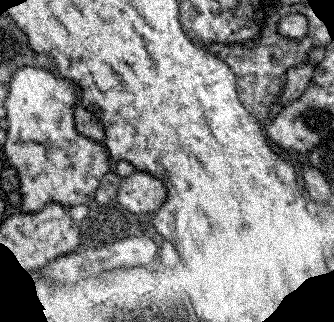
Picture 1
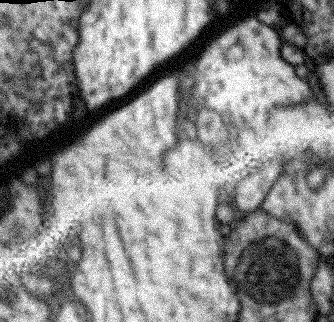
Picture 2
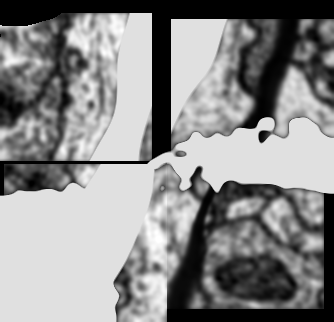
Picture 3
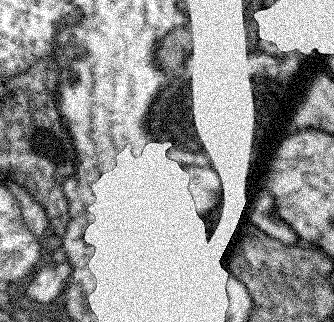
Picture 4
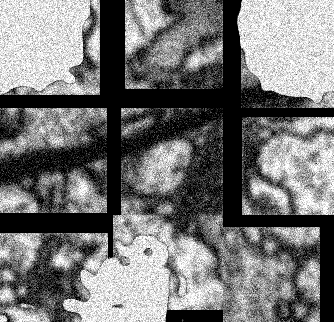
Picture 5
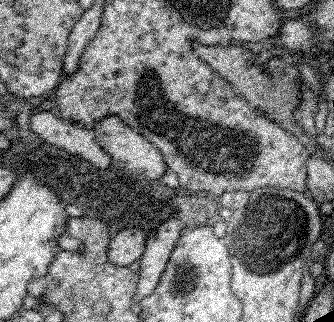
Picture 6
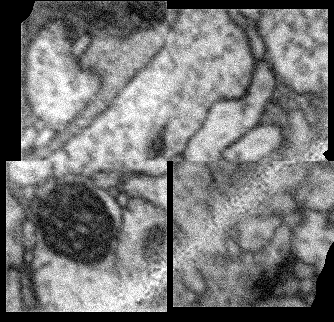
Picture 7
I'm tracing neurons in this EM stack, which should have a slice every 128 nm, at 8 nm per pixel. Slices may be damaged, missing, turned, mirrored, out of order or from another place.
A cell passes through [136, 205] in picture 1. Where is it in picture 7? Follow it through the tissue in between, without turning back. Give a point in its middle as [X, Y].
[226, 122]

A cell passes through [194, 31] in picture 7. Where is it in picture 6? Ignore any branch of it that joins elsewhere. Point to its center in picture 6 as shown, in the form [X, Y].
[142, 68]

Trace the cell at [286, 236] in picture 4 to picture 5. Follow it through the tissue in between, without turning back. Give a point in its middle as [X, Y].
[276, 202]

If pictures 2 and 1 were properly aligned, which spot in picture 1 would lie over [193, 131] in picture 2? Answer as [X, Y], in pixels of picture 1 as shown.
[126, 174]

